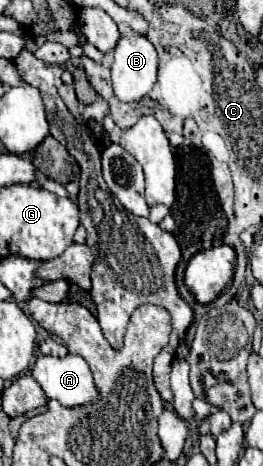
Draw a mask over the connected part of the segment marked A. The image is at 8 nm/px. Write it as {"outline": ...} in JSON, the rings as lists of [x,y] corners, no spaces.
{"outline":[[[67,354],[63,358],[59,358],[59,356],[37,356],[37,360],[31,368],[31,376],[39,382],[39,386],[43,388],[47,398],[55,398],[63,406],[69,406],[69,408],[93,402],[99,396],[95,386],[93,386],[93,376],[91,376],[87,362],[77,354]]]}

